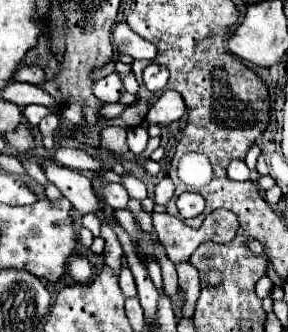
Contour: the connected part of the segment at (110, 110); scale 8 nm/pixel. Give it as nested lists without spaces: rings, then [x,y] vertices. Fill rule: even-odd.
[[[103,103],[103,107],[99,109],[99,113],[103,117],[107,117],[107,119],[113,119],[113,117],[121,115],[123,109],[125,109],[125,105],[121,105],[121,103]]]

